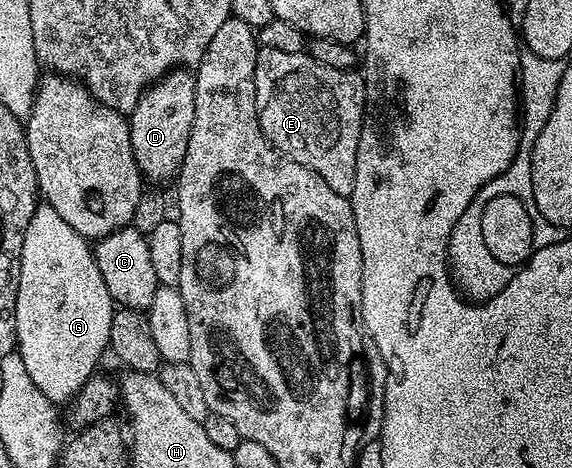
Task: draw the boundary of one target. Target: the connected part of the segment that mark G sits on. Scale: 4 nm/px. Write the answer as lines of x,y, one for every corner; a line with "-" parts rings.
39,204
34,207
34,215
27,226
23,240
22,263
16,292
16,351
23,357
28,374
35,380
42,378
94,377
99,369
98,361
102,353
107,353
110,345
110,329
116,304
100,276
100,268
94,259
91,243
81,238
69,224
61,218
56,208

